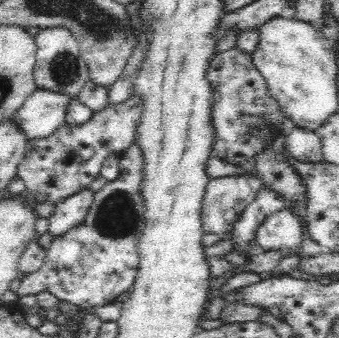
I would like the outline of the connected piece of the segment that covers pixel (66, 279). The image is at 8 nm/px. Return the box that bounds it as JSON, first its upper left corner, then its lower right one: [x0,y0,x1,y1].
[16,141,145,308]

